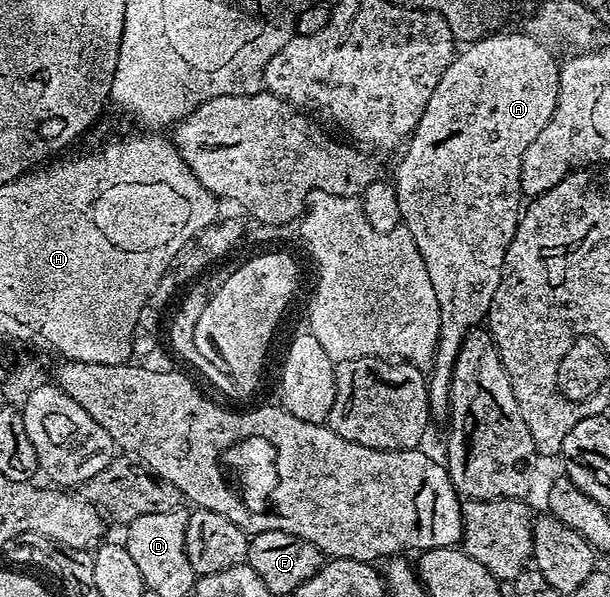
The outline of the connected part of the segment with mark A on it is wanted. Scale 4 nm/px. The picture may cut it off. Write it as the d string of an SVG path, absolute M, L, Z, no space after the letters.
M496 30L482 36L480 40L470 41L464 48L467 48L464 52L463 49L456 51L453 62L449 62L445 74L441 74L441 82L437 82L437 86L433 89L433 94L425 106L425 114L421 114L421 122L417 122L417 126L411 131L402 149L403 157L400 158L399 165L395 168L395 176L393 176L402 227L407 228L409 234L413 234L413 242L417 242L417 250L421 250L421 258L425 261L429 282L433 282L433 291L437 293L439 337L435 346L435 355L431 357L429 371L426 373L429 406L432 417L435 418L443 418L447 415L449 386L453 382L453 366L457 362L457 350L461 350L461 342L465 340L465 334L471 332L473 328L480 327L486 321L487 311L493 302L493 294L497 294L507 247L509 242L513 242L513 234L517 230L521 215L521 158L525 158L525 150L529 150L529 145L537 138L537 134L541 134L541 130L549 126L549 118L553 118L553 110L557 106L557 90L559 89L560 61L555 60L554 54L551 53L553 51L548 45L527 37L522 30L516 30L516 32Z

